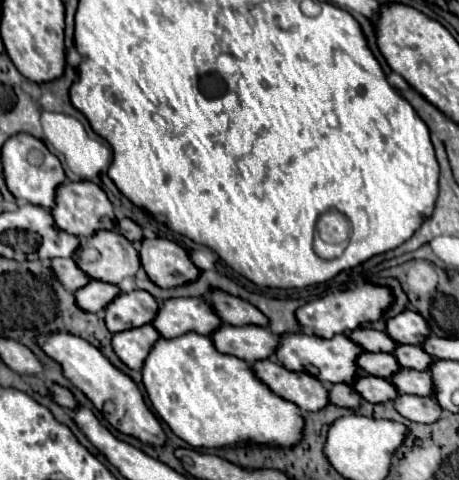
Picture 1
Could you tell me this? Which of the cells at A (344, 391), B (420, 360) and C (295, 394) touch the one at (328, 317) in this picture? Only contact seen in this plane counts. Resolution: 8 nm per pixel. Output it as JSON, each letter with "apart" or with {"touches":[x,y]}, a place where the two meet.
{"A":"apart","B":"apart","C":"apart"}

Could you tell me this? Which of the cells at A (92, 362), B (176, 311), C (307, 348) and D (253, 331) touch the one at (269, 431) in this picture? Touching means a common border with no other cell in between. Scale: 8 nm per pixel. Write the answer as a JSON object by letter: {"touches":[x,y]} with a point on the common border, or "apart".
{"A":{"touches":[156,415]},"B":{"touches":[185,333]},"C":"apart","D":{"touches":[225,353]}}

